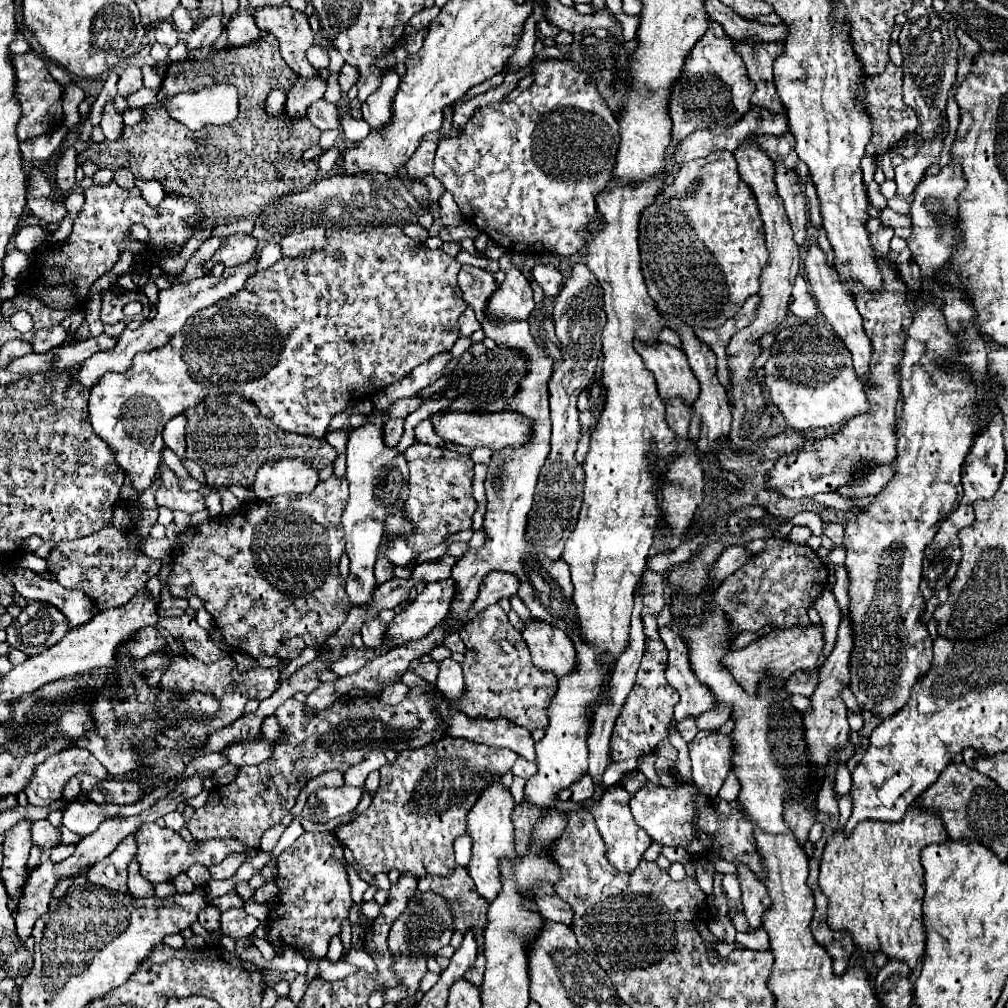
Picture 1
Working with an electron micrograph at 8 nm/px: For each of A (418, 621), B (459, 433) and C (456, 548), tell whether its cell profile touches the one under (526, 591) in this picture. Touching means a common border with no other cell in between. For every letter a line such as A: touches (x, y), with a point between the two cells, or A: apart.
A: touches (455, 591)
B: touches (526, 438)
C: touches (464, 556)

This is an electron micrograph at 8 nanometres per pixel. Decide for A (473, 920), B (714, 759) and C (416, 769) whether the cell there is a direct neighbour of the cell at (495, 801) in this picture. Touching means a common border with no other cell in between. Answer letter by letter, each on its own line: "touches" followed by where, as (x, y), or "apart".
A: touches (475, 889)
B: apart
C: touches (476, 802)

